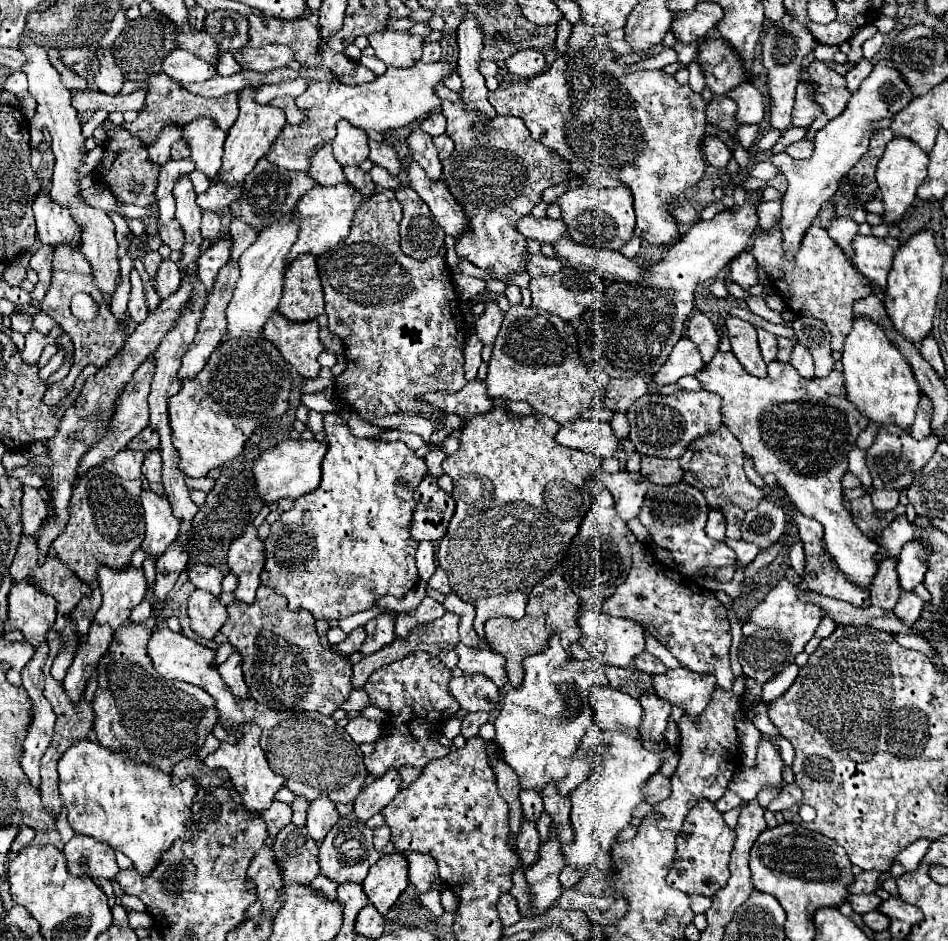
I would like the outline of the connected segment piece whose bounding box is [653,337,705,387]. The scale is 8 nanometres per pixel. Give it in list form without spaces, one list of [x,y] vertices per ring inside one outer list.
[[[681,337],[675,343],[665,365],[653,375],[653,385],[663,387],[663,385],[677,383],[683,375],[695,375],[703,365],[705,363],[701,359],[701,353],[693,345],[693,341],[689,337]]]

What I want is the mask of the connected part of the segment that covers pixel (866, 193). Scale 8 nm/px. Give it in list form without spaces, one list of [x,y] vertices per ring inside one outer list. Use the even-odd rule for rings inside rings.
[[[877,129],[871,137],[869,151],[859,159],[855,167],[849,169],[847,175],[841,177],[837,193],[833,195],[837,217],[851,217],[855,223],[865,223],[867,211],[863,207],[877,195],[879,187],[875,181],[875,169],[891,137],[891,129]]]

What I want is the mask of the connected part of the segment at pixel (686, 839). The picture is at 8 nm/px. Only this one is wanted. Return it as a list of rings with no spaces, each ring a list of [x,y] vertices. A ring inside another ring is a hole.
[[[701,799],[685,817],[685,823],[677,835],[675,861],[669,869],[667,883],[685,893],[699,893],[711,897],[729,879],[729,855],[735,843],[735,831],[723,821],[723,813],[715,807],[713,801]]]

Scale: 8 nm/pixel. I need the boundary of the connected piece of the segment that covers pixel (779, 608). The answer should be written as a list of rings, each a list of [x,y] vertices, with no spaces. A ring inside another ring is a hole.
[[[781,579],[767,597],[751,611],[751,617],[743,623],[743,641],[739,645],[739,661],[743,673],[757,683],[765,683],[785,667],[795,661],[795,655],[801,653],[807,641],[815,635],[823,609],[815,603],[801,603],[799,585],[793,585],[789,579]]]

